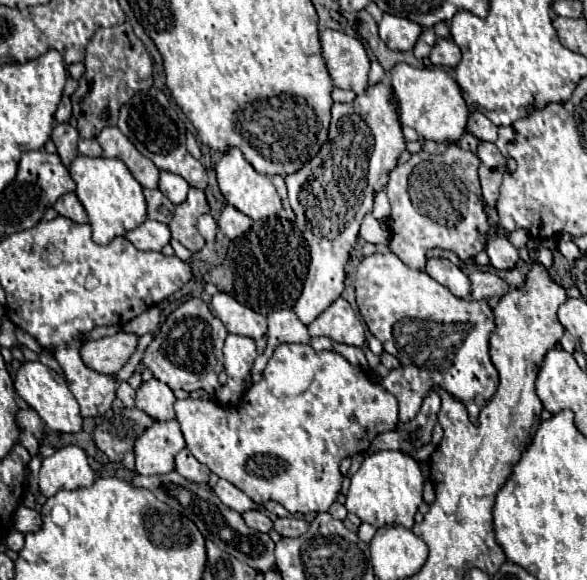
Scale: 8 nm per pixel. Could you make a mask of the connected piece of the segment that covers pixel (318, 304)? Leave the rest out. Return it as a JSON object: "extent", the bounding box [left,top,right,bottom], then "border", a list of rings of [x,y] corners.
{"extent":[284,81,406,325],"border":[[[380,81],[378,85],[368,87],[352,103],[334,103],[328,141],[322,145],[320,153],[310,163],[306,163],[302,171],[284,177],[288,185],[288,199],[296,213],[296,225],[300,227],[310,247],[308,277],[304,281],[302,295],[294,305],[294,313],[304,325],[310,325],[344,291],[344,265],[348,263],[350,251],[354,249],[362,217],[372,211],[374,195],[386,187],[388,175],[396,167],[396,161],[404,151],[404,143],[406,141],[402,135],[394,91],[388,83]]]}

